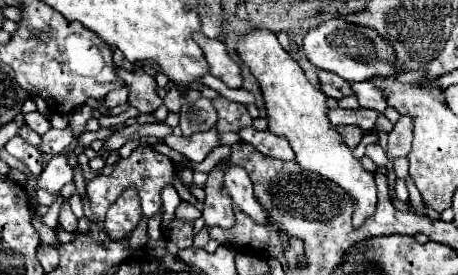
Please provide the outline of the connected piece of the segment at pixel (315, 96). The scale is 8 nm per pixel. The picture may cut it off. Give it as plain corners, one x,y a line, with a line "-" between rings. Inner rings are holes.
255,29
247,33
239,45
237,53
241,61
251,69
255,79
261,85
265,107
267,107
267,121
269,121
269,131
273,135
283,135
287,137
289,145
295,151
295,161
307,169
307,171
317,171
319,175
327,177
355,201
353,207
353,225
355,229
361,227
373,213
377,205
377,187
373,173
365,171
361,161
353,155
353,151
343,143
341,133
331,125
327,117
327,97
315,89
303,69
297,65
295,59
279,45
277,37
267,31
267,29

